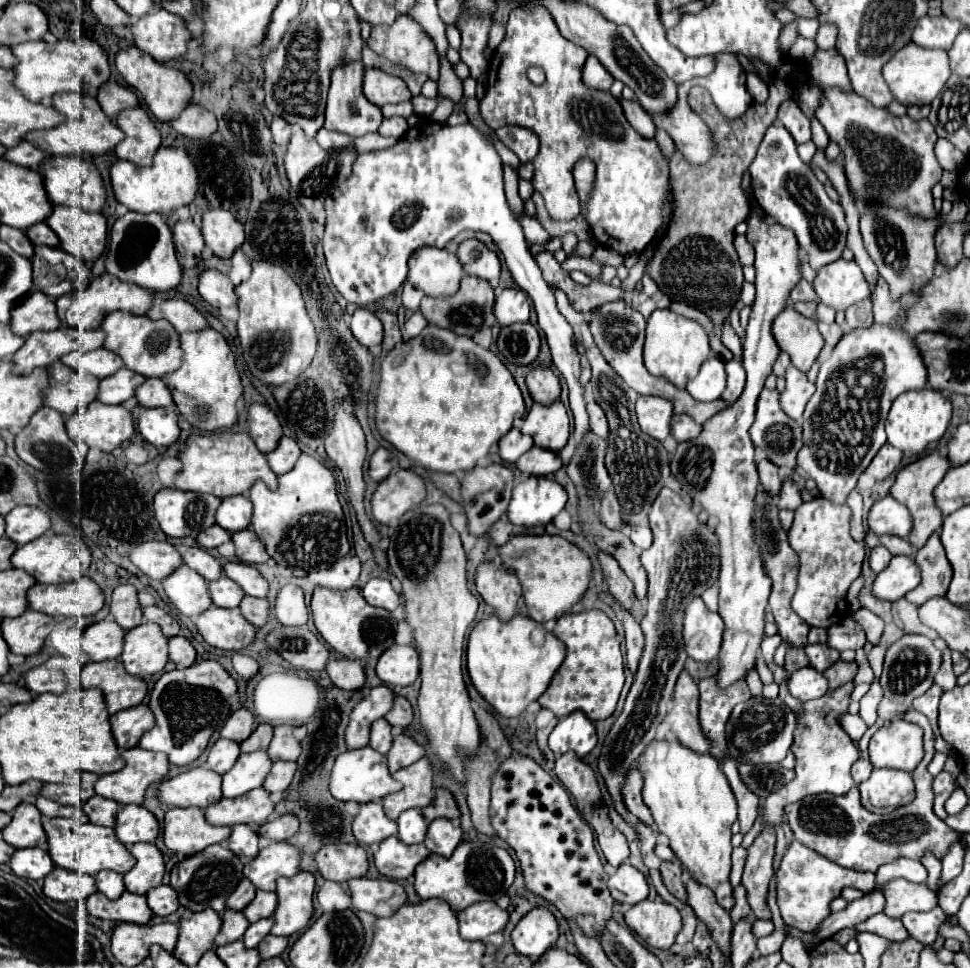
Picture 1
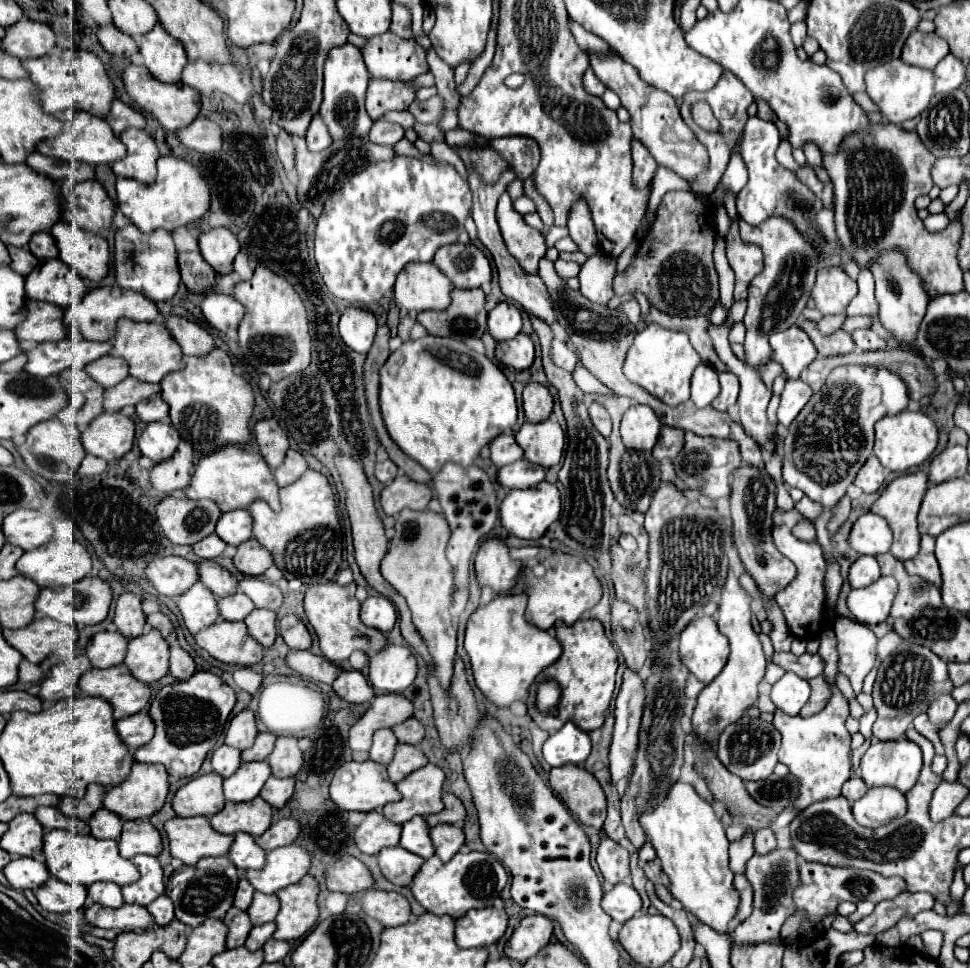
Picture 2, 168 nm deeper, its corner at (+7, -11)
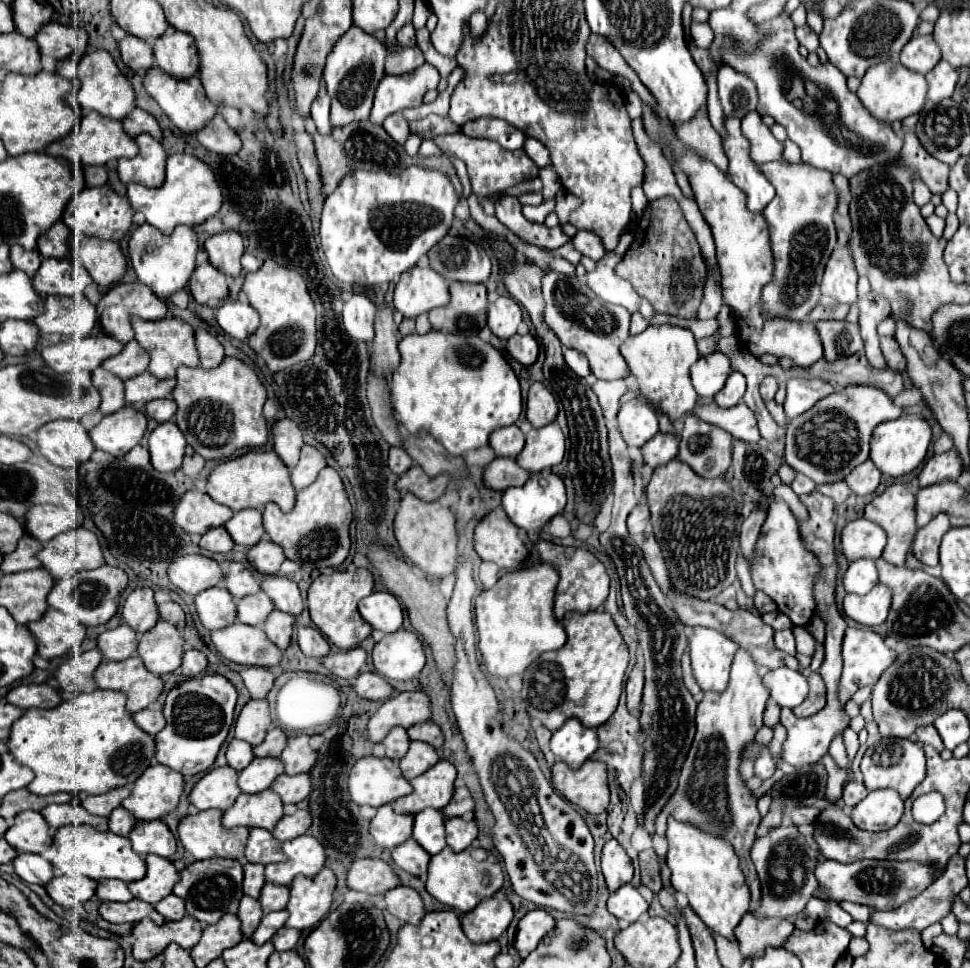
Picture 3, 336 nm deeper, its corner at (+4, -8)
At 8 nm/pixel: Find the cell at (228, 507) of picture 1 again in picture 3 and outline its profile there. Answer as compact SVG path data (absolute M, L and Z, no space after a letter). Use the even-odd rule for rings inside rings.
M244 509L234 513L234 517L224 525L236 545L252 547L264 537L262 513L256 509Z

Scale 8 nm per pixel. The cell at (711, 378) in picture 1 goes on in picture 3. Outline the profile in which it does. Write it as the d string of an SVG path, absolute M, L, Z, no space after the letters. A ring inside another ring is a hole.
M722 353L704 355L690 367L692 385L700 397L714 397L724 387L728 375L730 361Z

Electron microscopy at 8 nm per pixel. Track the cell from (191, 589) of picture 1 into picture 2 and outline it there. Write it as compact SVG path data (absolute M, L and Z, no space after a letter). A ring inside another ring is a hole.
M197 582L183 596L179 596L177 606L179 606L185 626L189 628L191 634L197 634L199 630L203 630L219 620L217 596L203 582Z

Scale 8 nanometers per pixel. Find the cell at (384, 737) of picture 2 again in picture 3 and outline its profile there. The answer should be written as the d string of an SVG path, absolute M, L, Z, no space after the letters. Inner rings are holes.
M394 727L388 737L382 741L384 749L386 749L386 757L388 759L394 759L398 761L402 755L406 755L408 751L408 745L410 745L410 739L408 739L408 733L404 727Z

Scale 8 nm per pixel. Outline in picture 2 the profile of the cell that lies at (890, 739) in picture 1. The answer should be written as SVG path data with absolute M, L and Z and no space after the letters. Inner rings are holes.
M899 738L871 744L861 760L861 776L867 786L893 786L905 794L915 786L921 766L919 746L907 738Z

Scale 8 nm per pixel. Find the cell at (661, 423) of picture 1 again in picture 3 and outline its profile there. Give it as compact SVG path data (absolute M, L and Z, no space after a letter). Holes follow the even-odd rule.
M632 399L620 407L618 425L626 445L634 447L642 447L658 433L658 417L642 399Z

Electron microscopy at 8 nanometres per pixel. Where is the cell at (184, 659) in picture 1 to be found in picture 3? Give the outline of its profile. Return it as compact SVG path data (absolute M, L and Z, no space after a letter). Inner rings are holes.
M184 651L182 655L182 675L184 677L194 677L194 675L200 675L204 669L206 669L206 655L200 653L200 651Z

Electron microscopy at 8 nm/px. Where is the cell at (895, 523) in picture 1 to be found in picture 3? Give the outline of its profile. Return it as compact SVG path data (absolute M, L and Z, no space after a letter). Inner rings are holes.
M868 519L850 521L842 529L842 553L848 561L856 561L862 557L878 559L886 547L886 533L880 525Z

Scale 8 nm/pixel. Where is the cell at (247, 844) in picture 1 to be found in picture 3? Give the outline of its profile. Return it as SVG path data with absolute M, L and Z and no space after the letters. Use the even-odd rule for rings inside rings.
M250 829L244 857L248 863L262 863L262 865L284 861L280 841L276 841L274 835L266 829Z

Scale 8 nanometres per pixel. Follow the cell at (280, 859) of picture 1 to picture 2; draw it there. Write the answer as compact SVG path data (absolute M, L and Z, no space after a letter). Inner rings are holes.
M291 844L269 852L267 864L261 870L247 870L247 878L255 890L263 894L275 894L289 884L297 884L309 872L309 866L309 852L303 846Z

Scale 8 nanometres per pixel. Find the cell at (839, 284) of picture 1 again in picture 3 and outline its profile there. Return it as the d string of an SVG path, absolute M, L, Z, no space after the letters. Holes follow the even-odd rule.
M834 249L824 269L824 277L820 285L822 295L828 295L838 303L852 305L858 297L856 281L858 281L858 273L850 253L846 249Z

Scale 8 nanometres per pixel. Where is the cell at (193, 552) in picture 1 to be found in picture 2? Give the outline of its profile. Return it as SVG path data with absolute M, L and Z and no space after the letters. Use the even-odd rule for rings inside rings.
M205 560L203 564L199 564L199 576L201 576L201 582L219 598L225 598L237 592L237 578L227 568L221 568L213 560Z

